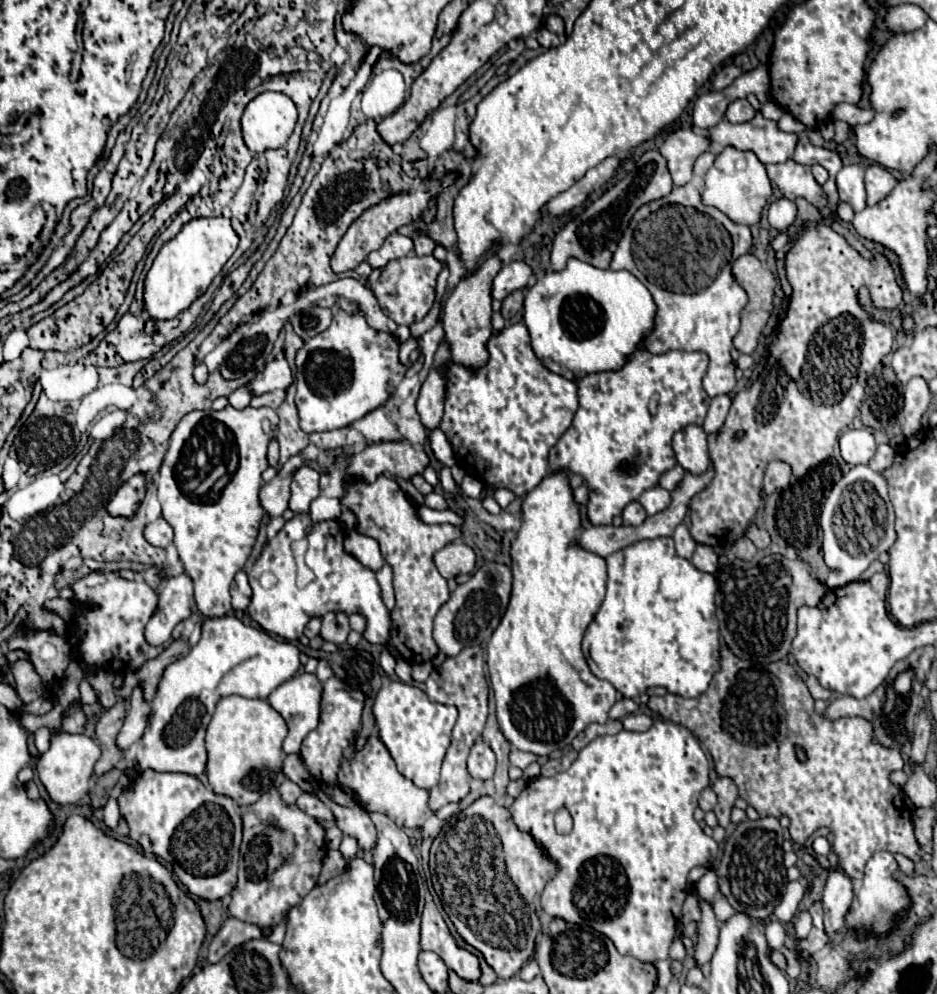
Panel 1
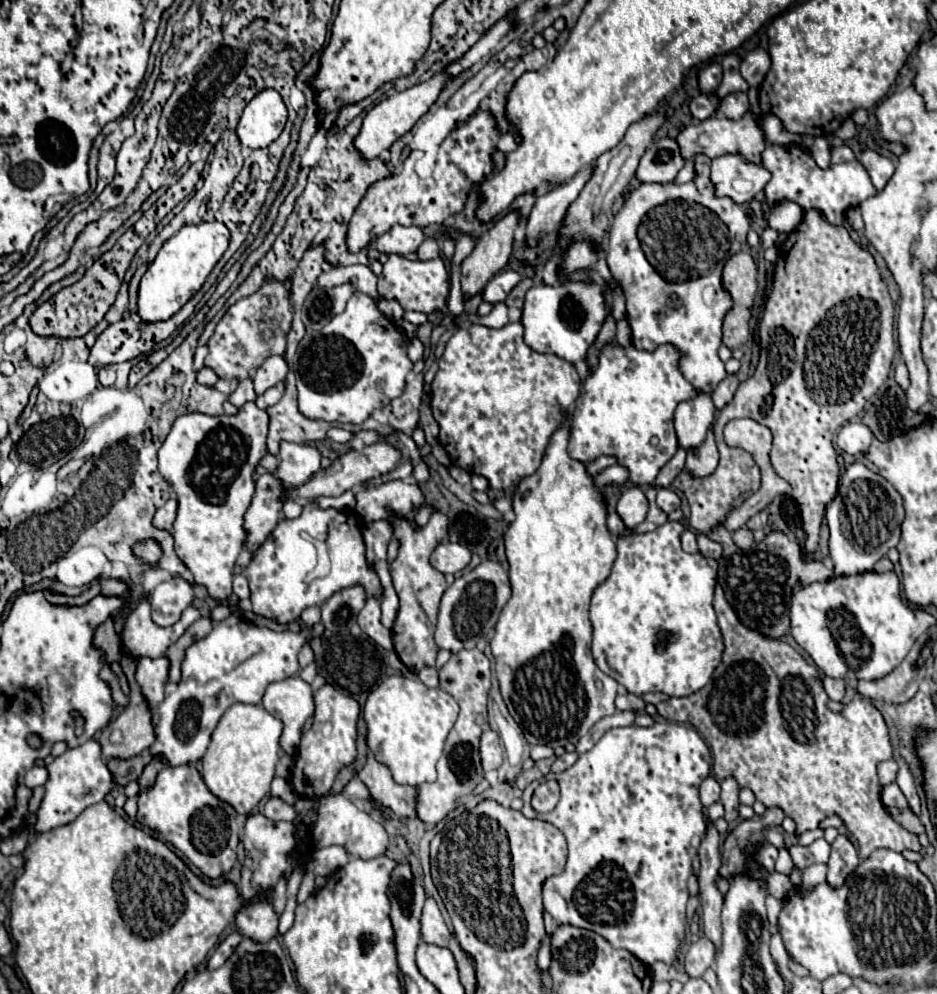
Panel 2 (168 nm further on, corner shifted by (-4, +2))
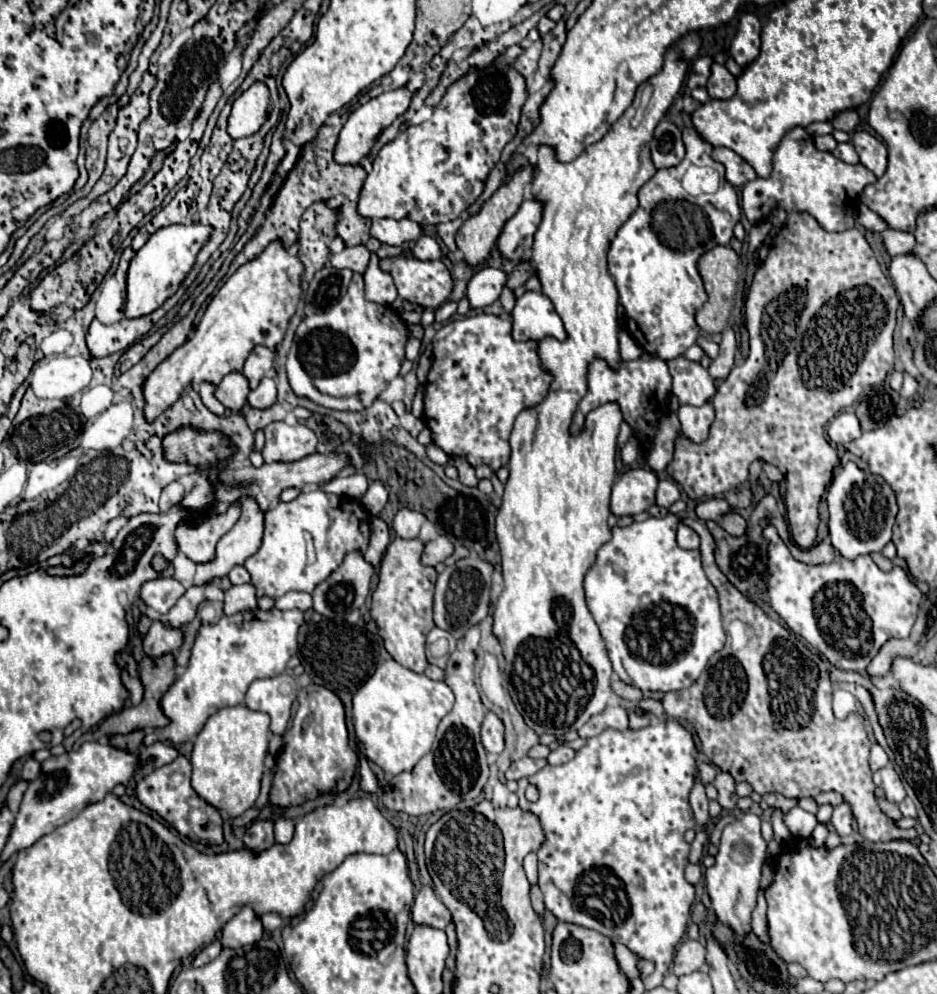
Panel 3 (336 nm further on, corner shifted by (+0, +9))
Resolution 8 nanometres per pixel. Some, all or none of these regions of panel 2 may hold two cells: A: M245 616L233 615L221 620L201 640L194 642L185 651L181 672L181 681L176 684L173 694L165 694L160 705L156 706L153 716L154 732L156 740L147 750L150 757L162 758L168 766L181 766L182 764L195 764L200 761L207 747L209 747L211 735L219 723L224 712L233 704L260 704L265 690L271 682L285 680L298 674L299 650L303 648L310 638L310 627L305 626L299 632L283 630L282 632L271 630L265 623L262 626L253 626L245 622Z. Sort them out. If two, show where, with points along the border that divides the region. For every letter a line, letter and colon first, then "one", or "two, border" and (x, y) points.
A: one

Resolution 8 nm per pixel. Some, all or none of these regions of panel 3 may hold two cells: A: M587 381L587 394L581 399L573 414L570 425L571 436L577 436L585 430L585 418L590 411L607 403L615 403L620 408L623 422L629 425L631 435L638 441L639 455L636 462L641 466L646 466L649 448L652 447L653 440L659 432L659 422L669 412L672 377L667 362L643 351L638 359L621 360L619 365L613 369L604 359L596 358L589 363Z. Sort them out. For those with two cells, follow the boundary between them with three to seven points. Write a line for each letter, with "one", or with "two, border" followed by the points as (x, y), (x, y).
A: one

